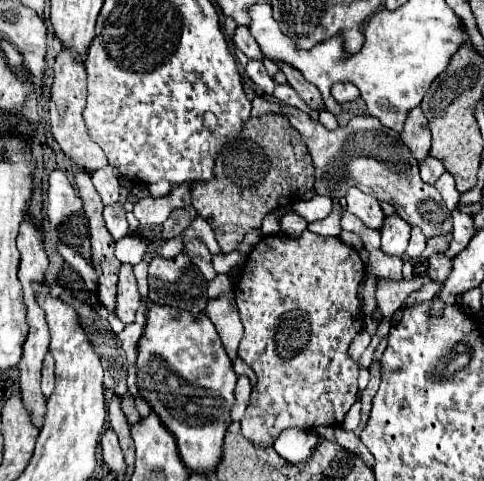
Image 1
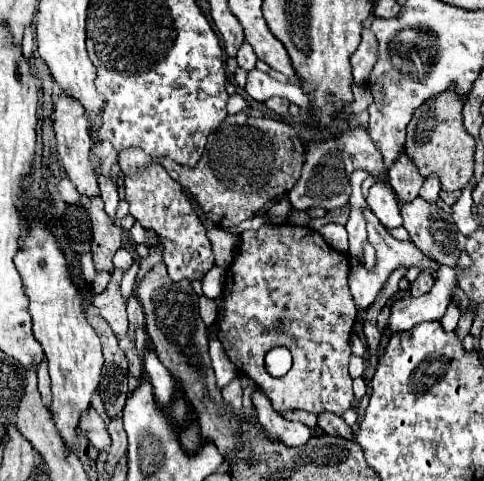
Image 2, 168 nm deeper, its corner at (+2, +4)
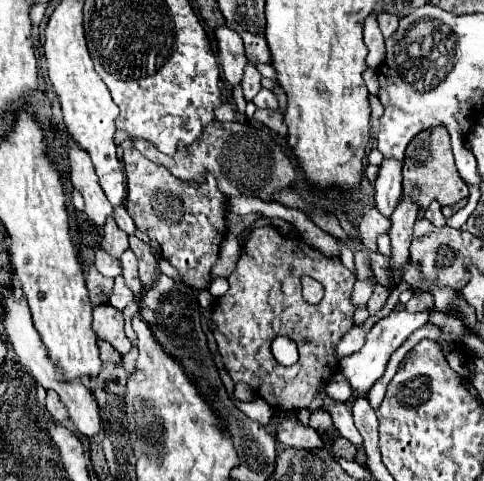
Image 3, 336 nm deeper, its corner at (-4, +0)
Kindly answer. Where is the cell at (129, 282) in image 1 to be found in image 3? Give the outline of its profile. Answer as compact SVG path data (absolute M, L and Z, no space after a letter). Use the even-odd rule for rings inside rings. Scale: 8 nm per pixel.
M110 304L94 306L92 328L98 334L98 338L108 340L122 356L126 352L130 352L132 342L124 334L124 314L120 310L116 310L114 306L110 306Z

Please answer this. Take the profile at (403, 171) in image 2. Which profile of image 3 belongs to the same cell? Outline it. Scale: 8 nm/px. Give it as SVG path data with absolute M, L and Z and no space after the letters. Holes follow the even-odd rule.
M402 198L394 210L394 214L390 216L392 220L392 228L390 228L390 240L392 240L392 256L390 262L394 262L394 266L402 266L406 264L408 254L408 246L412 242L412 228L414 222L420 214L420 206L418 202L414 202L414 198Z

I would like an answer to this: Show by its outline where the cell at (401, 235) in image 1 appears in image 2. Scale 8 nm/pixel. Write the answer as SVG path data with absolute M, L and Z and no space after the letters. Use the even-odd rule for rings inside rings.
M386 182L372 184L372 188L366 196L366 202L368 202L370 210L378 216L378 220L386 228L402 226L402 216L400 216L400 210L398 210L398 202L394 198L394 190Z

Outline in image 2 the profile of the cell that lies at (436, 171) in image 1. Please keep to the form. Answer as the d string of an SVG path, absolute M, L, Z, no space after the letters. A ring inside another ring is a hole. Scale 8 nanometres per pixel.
M430 176L424 180L424 186L420 188L420 198L424 198L426 202L436 202L438 192L440 192L440 182L436 176Z

